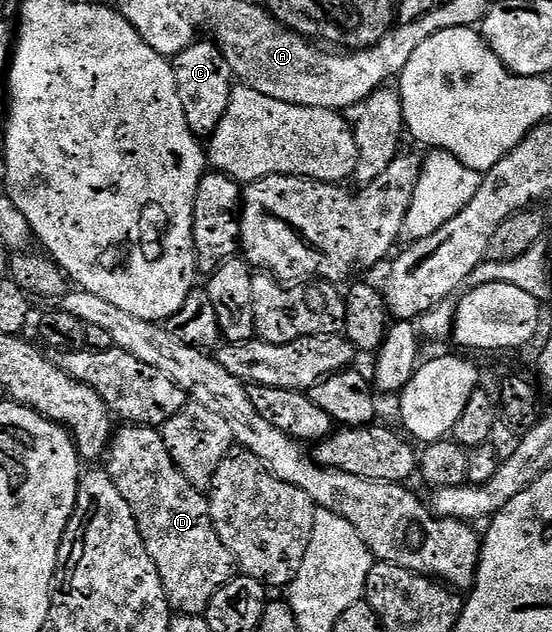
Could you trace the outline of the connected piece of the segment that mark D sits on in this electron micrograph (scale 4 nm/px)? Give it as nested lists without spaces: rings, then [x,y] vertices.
[[[143,426],[120,427],[115,429],[114,439],[111,441],[110,447],[106,453],[106,461],[108,460],[106,471],[108,473],[108,477],[116,482],[116,485],[118,486],[118,494],[122,494],[122,498],[126,498],[126,506],[130,506],[130,510],[134,514],[134,522],[142,534],[142,542],[150,554],[150,558],[154,562],[154,566],[162,578],[164,593],[168,599],[169,606],[172,607],[173,613],[182,616],[203,616],[204,611],[210,606],[210,598],[214,598],[214,594],[218,594],[218,590],[222,590],[222,586],[226,586],[226,582],[230,582],[232,577],[237,575],[238,569],[236,566],[236,560],[230,554],[230,550],[226,550],[226,546],[222,546],[222,542],[214,530],[212,519],[208,513],[207,495],[205,495],[201,489],[195,488],[190,482],[186,482],[186,478],[183,474],[176,469],[176,463],[172,461],[170,454],[166,450],[166,442],[164,441],[163,435],[161,435],[161,433],[154,428],[146,428]]]

